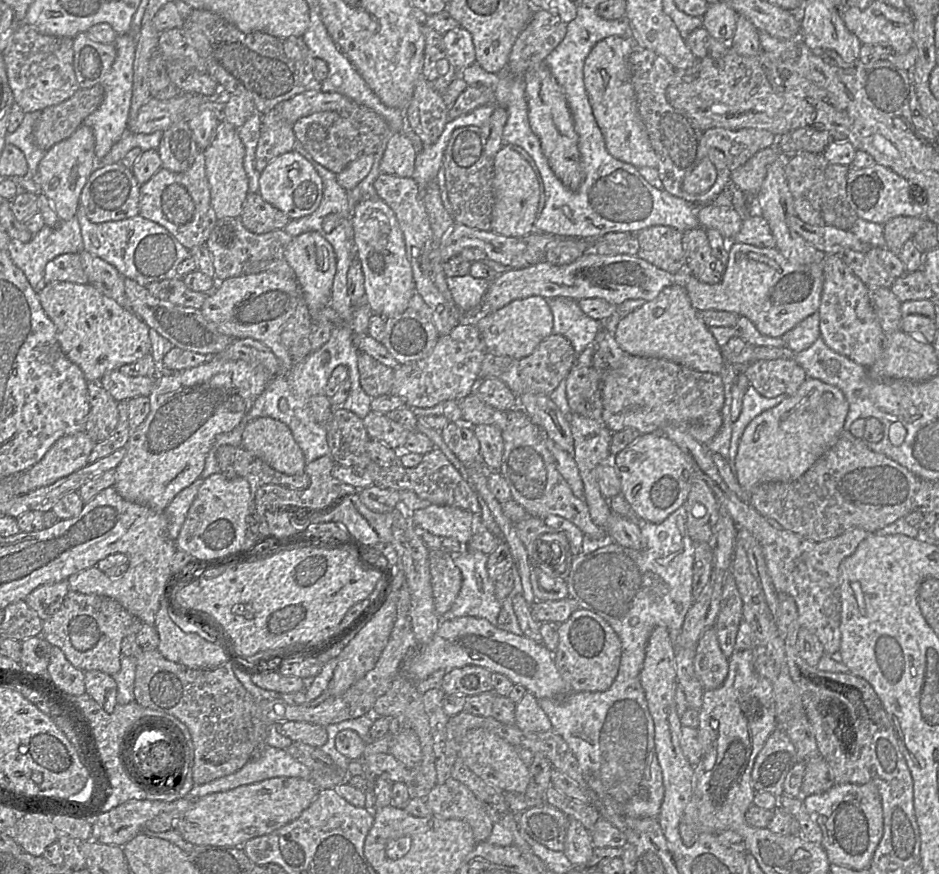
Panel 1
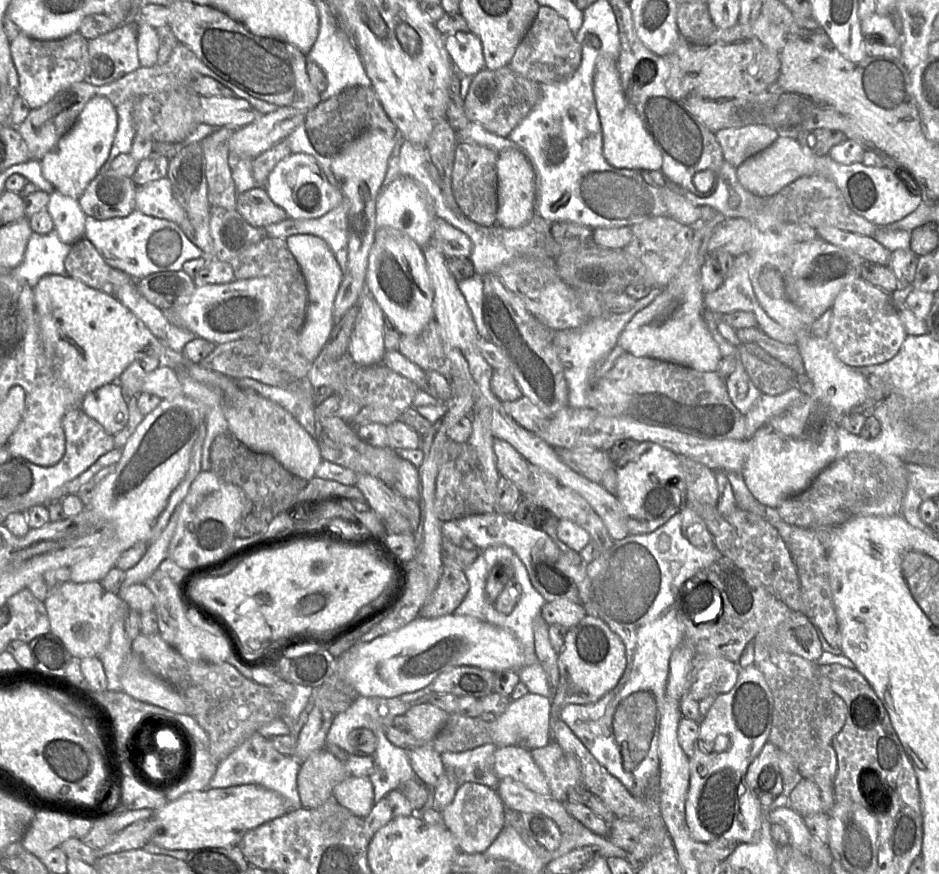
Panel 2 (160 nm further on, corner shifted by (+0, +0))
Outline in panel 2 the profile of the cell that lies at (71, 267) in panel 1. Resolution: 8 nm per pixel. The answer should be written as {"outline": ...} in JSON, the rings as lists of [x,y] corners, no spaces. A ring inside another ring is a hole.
{"outline":[[[86,238],[72,245],[64,264],[66,275],[112,296],[117,288],[134,280],[124,271],[108,266]]]}

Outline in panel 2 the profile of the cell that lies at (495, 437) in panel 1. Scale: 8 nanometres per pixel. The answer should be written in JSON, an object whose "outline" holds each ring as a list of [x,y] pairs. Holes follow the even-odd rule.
{"outline":[[[495,438],[493,444],[496,466],[500,475],[508,478],[523,494],[533,493],[529,462],[509,442]]]}

